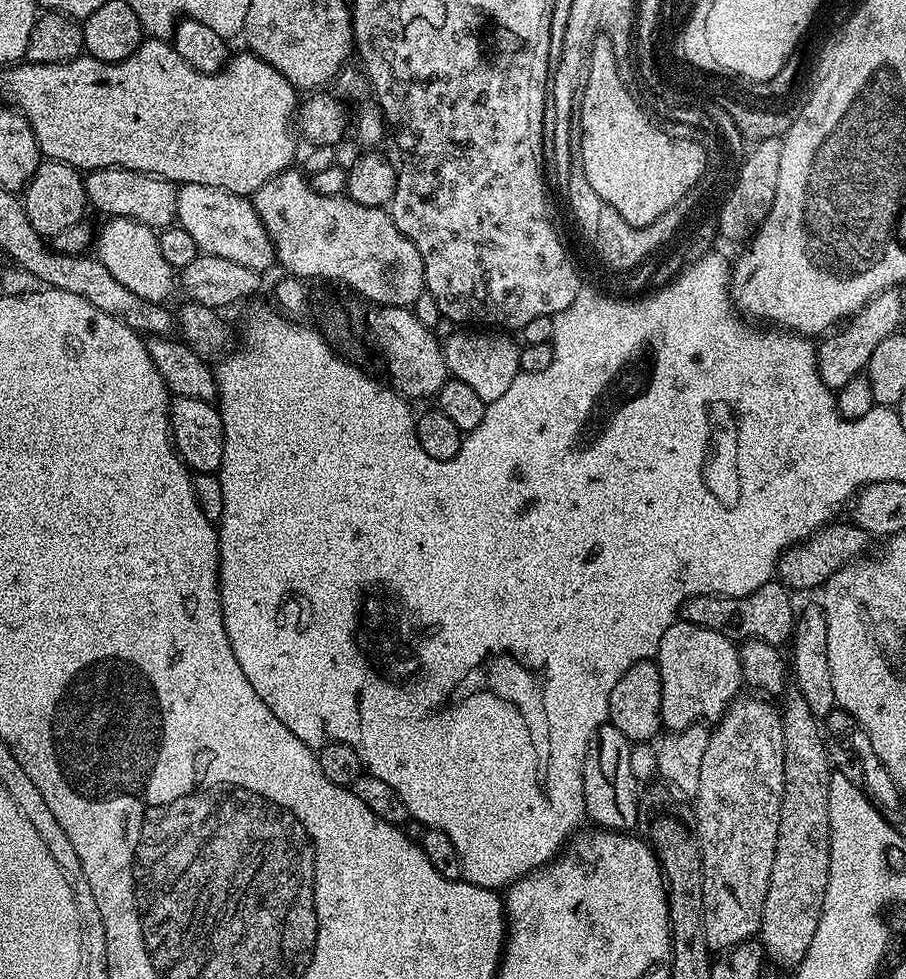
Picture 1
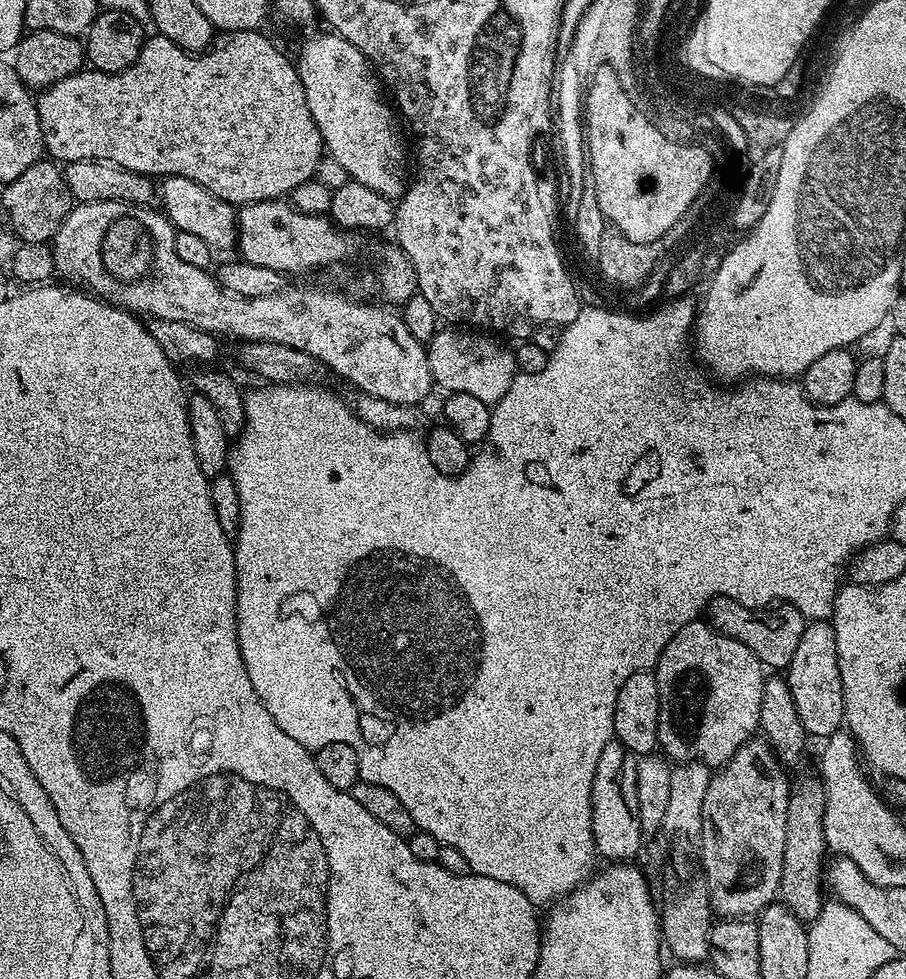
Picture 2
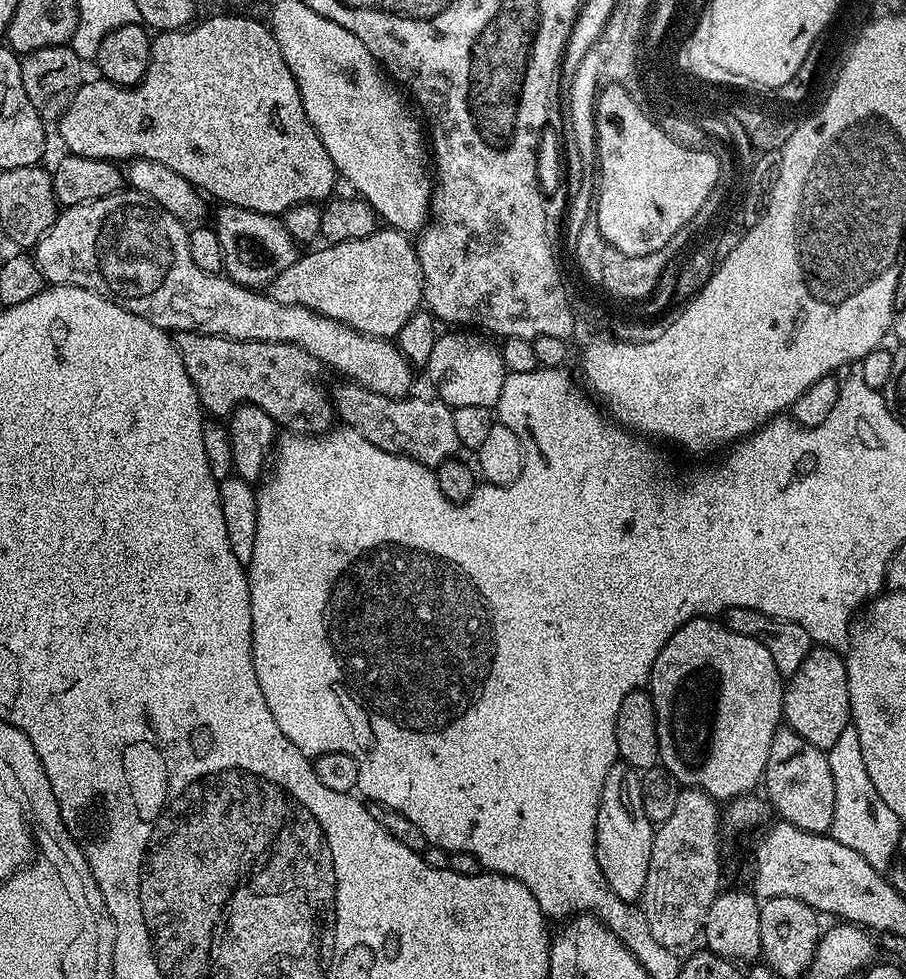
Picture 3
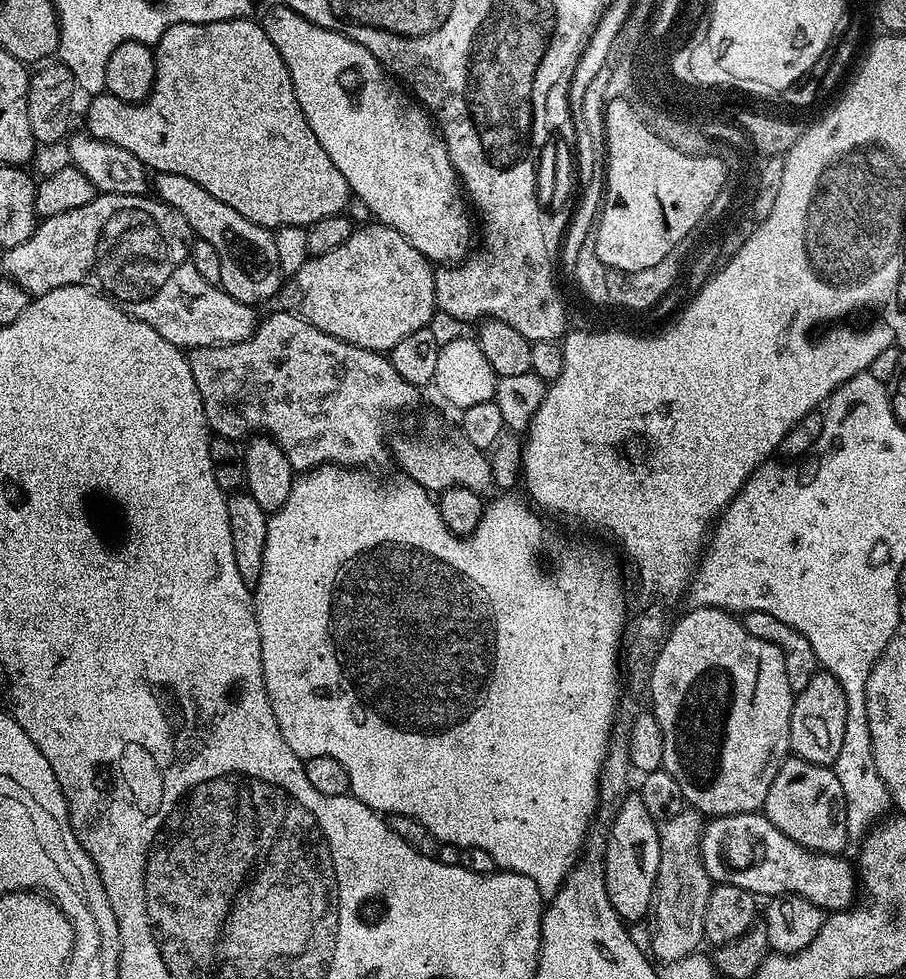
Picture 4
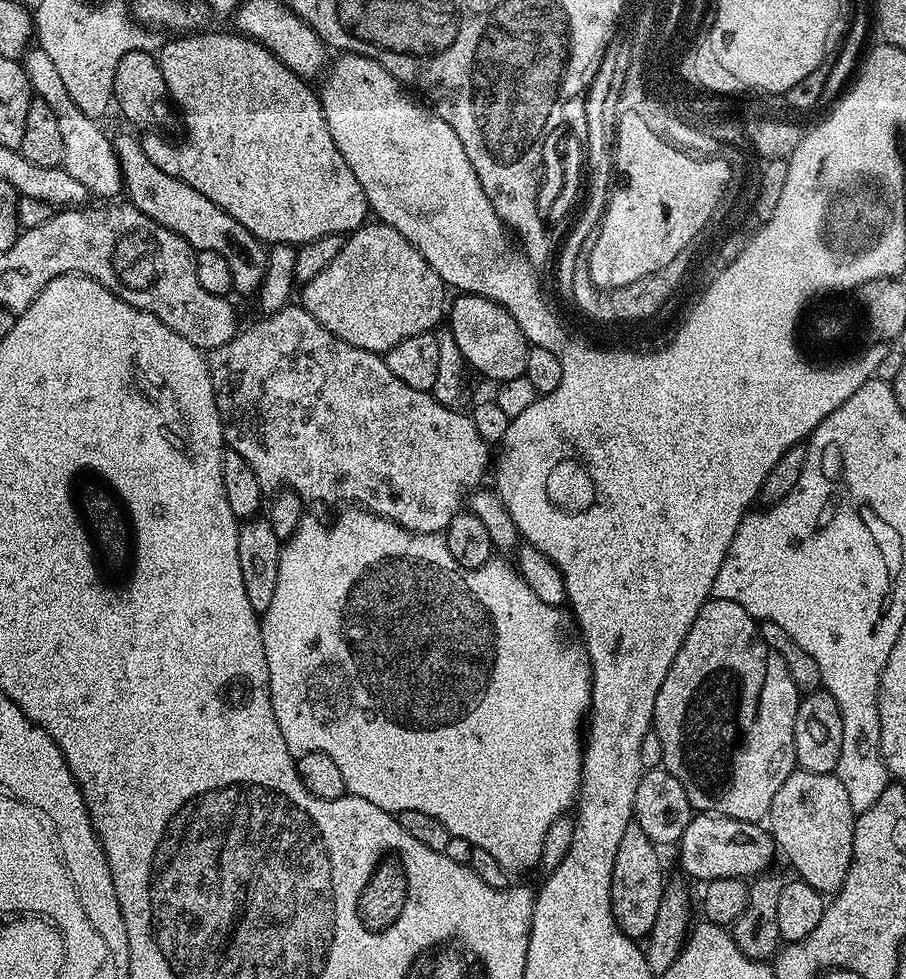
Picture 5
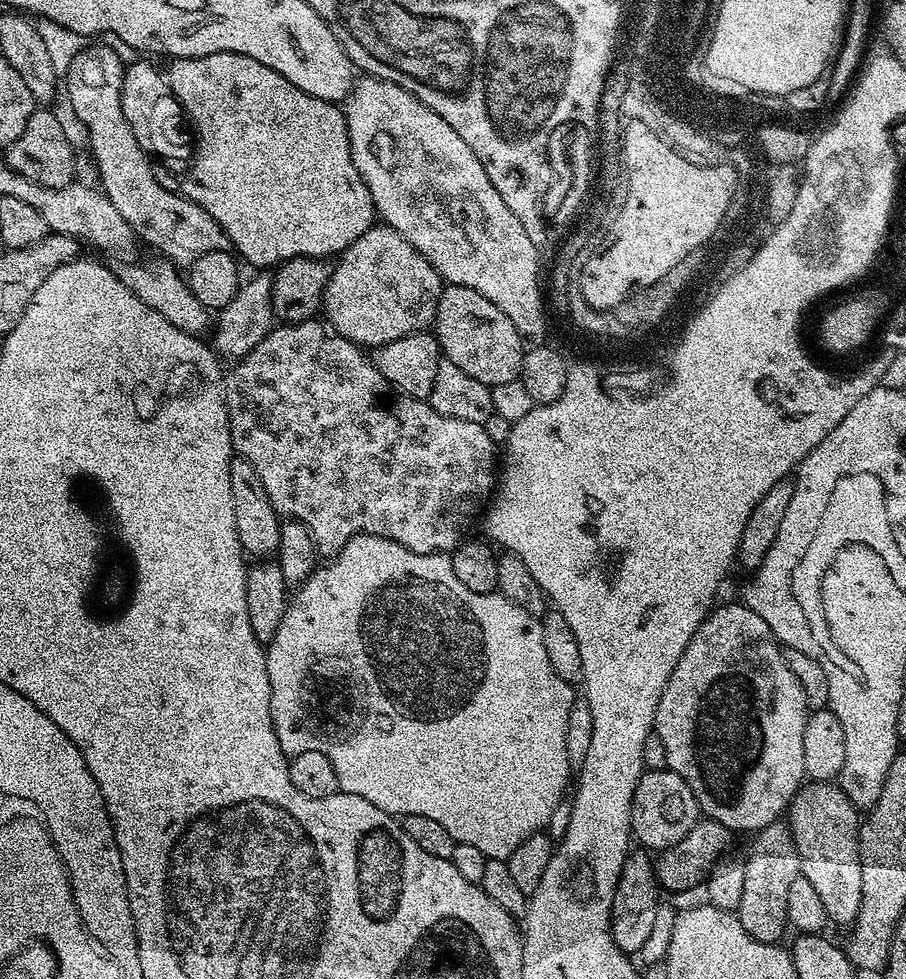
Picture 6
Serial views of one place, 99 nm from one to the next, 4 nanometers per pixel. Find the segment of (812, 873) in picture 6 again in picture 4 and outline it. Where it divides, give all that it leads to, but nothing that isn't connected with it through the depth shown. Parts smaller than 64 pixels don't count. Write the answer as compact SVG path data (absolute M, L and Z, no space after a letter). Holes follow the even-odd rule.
M799 758L785 760L770 782L770 794L762 809L763 816L786 838L794 838L798 846L811 852L840 854L850 843L846 830L846 798L842 794L842 782L838 782L835 771L823 764L811 764Z

